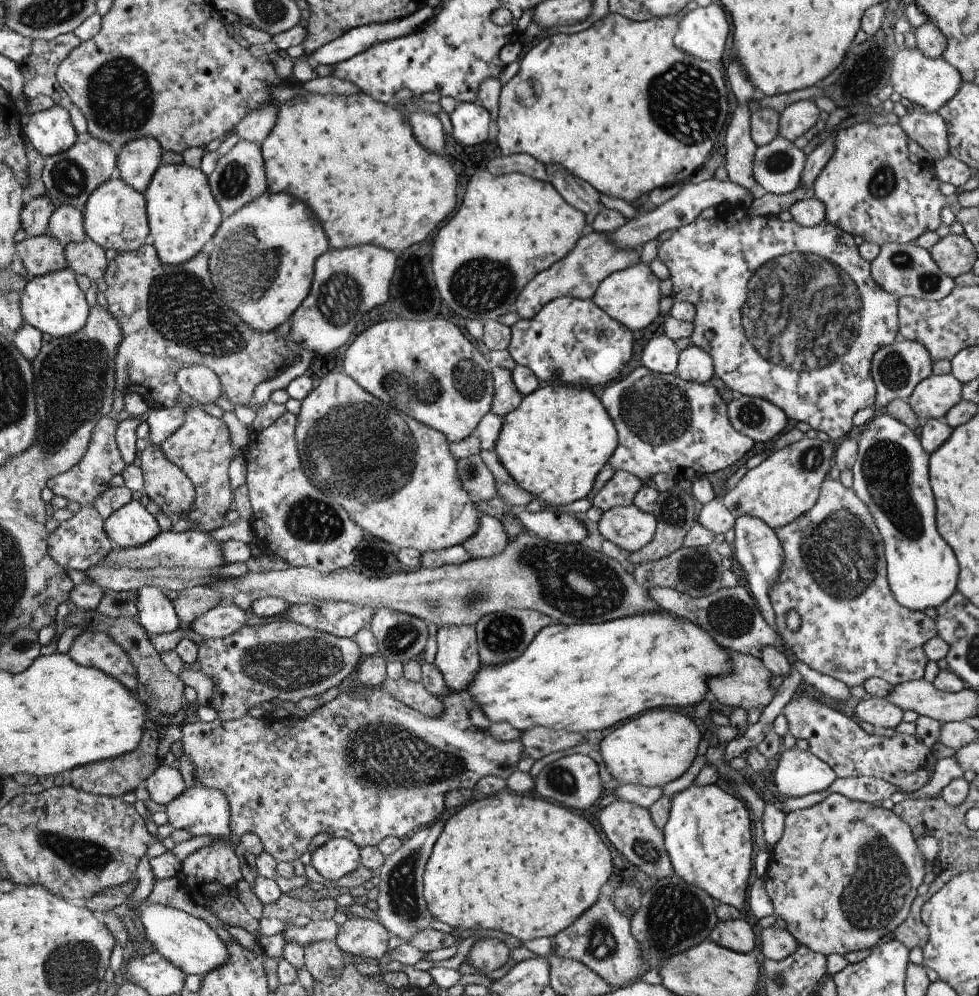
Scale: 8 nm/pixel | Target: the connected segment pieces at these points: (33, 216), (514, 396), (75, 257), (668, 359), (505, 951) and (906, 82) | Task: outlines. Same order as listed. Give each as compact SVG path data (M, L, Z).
M47 194L30 199L22 210L22 228L24 236L35 237L46 233L49 228L49 218L53 216L54 200Z
M492 366L491 371L494 389L491 411L505 417L506 414L518 408L523 394L516 388L511 371L499 366Z
M90 237L82 242L73 242L66 245L68 266L76 275L84 275L92 280L104 278L105 270L109 266L106 261L105 249Z
M663 334L649 340L640 360L652 372L675 373L679 361L679 351L676 343Z
M482 937L475 942L464 963L470 964L478 972L490 974L502 968L510 958L510 949L501 938Z
M905 47L904 50L898 49L893 56L890 82L894 93L922 106L928 113L938 113L938 110L958 92L963 80L958 70L941 56L931 59L917 48Z

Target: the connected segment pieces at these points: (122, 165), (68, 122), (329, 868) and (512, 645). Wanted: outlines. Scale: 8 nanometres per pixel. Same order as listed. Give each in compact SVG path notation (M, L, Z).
M154 137L135 138L119 152L117 175L142 193L160 168L161 143Z
M56 103L47 110L30 114L23 130L33 148L46 158L67 151L77 142L72 115Z
M332 837L311 854L311 865L328 883L350 874L360 862L360 847L347 838Z
M506 609L483 616L476 624L477 651L482 667L497 667L522 656L539 630L554 624L553 618L534 609Z

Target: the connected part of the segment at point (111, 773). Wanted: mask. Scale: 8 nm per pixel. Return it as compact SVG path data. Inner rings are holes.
M148 725L140 744L132 753L126 753L113 759L96 761L89 765L77 766L76 769L72 769L66 774L67 783L78 790L93 795L108 795L109 797L122 797L127 792L135 791L158 768L158 758L156 758L158 738L160 738L160 733Z

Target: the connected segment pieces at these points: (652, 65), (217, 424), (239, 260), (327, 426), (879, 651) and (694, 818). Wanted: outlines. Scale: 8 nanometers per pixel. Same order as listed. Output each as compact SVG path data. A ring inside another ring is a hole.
M609 13L603 19L596 21L588 29L575 34L552 34L532 46L520 60L517 74L501 88L499 96L498 146L502 155L526 153L548 164L562 164L570 173L586 180L601 194L618 197L627 202L633 202L642 194L650 193L655 188L664 188L676 184L687 184L694 174L709 158L720 132L726 126L728 118L728 88L722 78L722 72L710 62L698 60L683 50L676 48L672 38L678 32L679 23L674 17L651 18L649 21L633 21L621 14Z
M186 404L185 424L160 444L166 458L181 467L196 490L195 502L184 520L193 521L192 530L211 533L224 526L224 516L232 504L232 490L228 482L228 466L234 460L234 445L227 424L216 416Z
M266 192L261 197L258 197L257 200L249 202L248 205L237 210L232 216L223 218L221 228L218 229L213 239L208 240L208 242L204 244L204 248L202 248L201 251L209 254L209 273L216 292L220 294L219 297L222 298L234 312L237 312L250 328L261 333L269 333L270 331L274 331L281 324L284 324L290 316L293 316L293 313L296 312L297 308L302 304L302 301L308 296L316 259L329 249L330 246L328 246L326 234L324 234L324 230L322 230L318 218L310 212L310 208L308 208L306 204L298 202L296 198L292 198L292 196L288 196L288 194L272 194Z
M342 370L317 379L312 392L301 401L296 439L301 465L310 482L335 498L372 536L396 548L415 548L423 553L460 545L477 531L476 503L457 477L457 459L450 452L446 436L373 397Z
M830 477L826 478L821 486L821 491L816 501L816 504L807 510L802 516L796 518L787 525L774 529L776 536L779 538L783 548L783 565L781 571L777 576L777 581L771 586L769 590L769 599L772 603L774 612L776 613L776 624L778 630L782 634L782 638L791 646L794 654L797 656L798 661L810 666L822 674L828 674L835 679L838 679L848 687L863 685L866 679L872 677L883 678L891 685L900 685L906 681L913 681L922 679L924 676L924 668L927 659L923 646L931 638L937 636L937 628L932 618L928 617L924 611L914 611L902 606L890 590L889 582L887 579L887 562L884 556L883 540L880 536L880 531L876 526L873 516L870 514L868 507L856 496L852 488L845 488L840 481L834 481ZM794 610L800 616L800 626L798 630L791 630L786 625L786 614Z
M714 784L695 785L671 796L670 814L664 825L665 849L676 875L707 892L716 903L727 904L740 912L746 904L748 878L752 874L752 820L741 798L736 798Z

